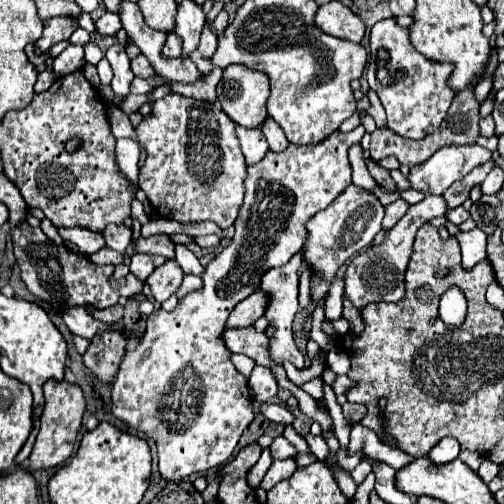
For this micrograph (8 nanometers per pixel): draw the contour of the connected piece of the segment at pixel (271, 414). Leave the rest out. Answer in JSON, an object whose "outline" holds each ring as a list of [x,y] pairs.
{"outline":[[[263,404],[261,412],[263,412],[263,416],[265,416],[267,420],[277,422],[277,424],[283,424],[283,426],[287,426],[287,424],[293,424],[293,422],[295,422],[293,412],[291,412],[291,410],[287,410],[285,406],[277,406],[277,404]]]}

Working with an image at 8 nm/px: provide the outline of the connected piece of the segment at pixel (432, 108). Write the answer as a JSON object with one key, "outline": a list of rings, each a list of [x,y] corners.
{"outline":[[[395,18],[379,20],[371,28],[369,42],[371,58],[367,82],[369,88],[377,92],[387,112],[387,126],[397,134],[413,140],[421,140],[427,134],[435,132],[447,116],[447,110],[455,98],[453,90],[447,86],[451,66],[423,58],[423,54],[419,54],[411,44],[409,28],[401,28]]]}

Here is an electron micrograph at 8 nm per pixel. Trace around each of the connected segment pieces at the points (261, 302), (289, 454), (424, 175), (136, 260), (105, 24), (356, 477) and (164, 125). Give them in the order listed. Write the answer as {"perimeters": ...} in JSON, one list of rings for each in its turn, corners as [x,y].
{"perimeters":[[[[261,290],[253,292],[247,300],[241,300],[233,308],[233,312],[227,318],[225,328],[245,328],[245,326],[251,326],[259,316],[263,316],[265,302],[267,302],[267,296]]],[[[277,436],[273,440],[273,444],[269,446],[269,450],[271,450],[273,460],[285,460],[285,458],[293,458],[297,454],[297,450],[283,436]]],[[[479,144],[447,146],[435,152],[427,162],[413,166],[409,180],[411,186],[423,194],[441,196],[451,184],[467,176],[473,168],[489,160],[489,150]]],[[[135,254],[131,258],[129,268],[131,268],[131,274],[135,274],[141,282],[145,282],[149,278],[149,274],[155,270],[155,266],[147,254]]],[[[105,12],[105,14],[95,22],[95,26],[97,26],[97,30],[99,30],[101,34],[113,34],[113,36],[121,30],[119,16],[113,14],[113,12]]],[[[362,461],[350,474],[356,484],[359,485],[370,472],[372,472],[371,465],[367,461]]],[[[169,92],[165,98],[153,102],[151,114],[143,116],[143,122],[135,128],[135,132],[147,154],[139,170],[139,188],[147,194],[147,200],[159,212],[159,216],[179,222],[213,220],[221,228],[233,226],[239,206],[243,204],[243,178],[247,164],[235,136],[235,124],[223,110],[211,102]]]]}

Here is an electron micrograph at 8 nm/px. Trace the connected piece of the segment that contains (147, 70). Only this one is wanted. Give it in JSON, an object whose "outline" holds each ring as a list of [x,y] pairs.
{"outline":[[[139,54],[137,58],[131,60],[131,70],[133,70],[133,74],[139,76],[139,78],[153,78],[153,76],[155,76],[153,66],[147,62],[147,58],[143,58],[143,54]]]}

